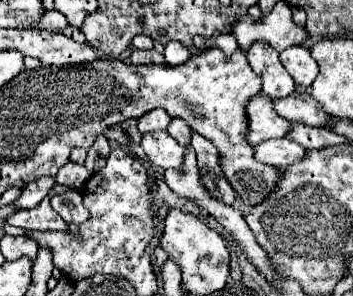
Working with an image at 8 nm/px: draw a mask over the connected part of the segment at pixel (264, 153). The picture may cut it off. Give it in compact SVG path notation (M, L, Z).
M268 139L260 145L254 147L254 159L260 161L260 163L266 163L266 165L274 165L278 169L286 167L286 165L292 165L294 161L302 159L304 157L304 149L290 141L290 139Z

